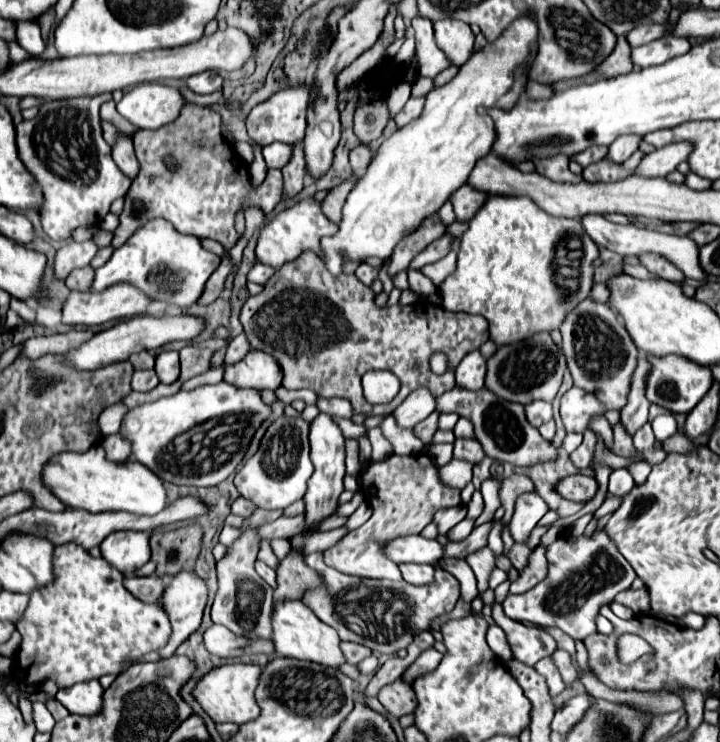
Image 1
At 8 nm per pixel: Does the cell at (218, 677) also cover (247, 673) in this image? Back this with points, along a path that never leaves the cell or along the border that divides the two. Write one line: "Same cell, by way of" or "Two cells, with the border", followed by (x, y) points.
Same cell, by way of (223, 675)

